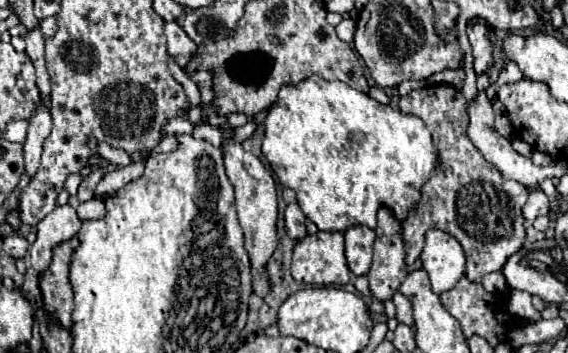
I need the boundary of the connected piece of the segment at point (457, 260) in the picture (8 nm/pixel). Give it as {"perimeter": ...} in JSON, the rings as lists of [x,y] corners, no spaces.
{"perimeter":[[[429,230],[425,236],[425,248],[421,252],[423,270],[431,278],[435,294],[451,290],[465,276],[465,252],[461,244],[445,230]]]}

